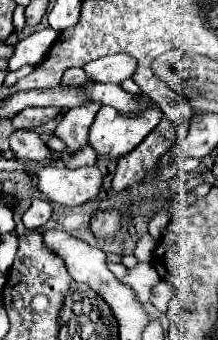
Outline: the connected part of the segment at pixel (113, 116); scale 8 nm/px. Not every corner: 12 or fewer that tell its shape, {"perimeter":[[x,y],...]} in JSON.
{"perimeter":[[102,106],[90,126],[98,158],[132,152],[164,118],[150,106],[120,114]]}

